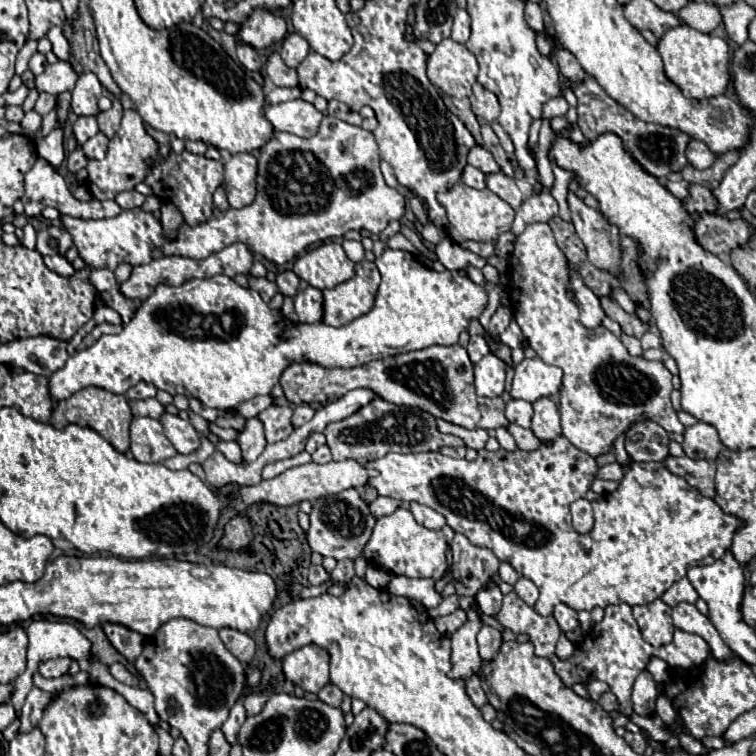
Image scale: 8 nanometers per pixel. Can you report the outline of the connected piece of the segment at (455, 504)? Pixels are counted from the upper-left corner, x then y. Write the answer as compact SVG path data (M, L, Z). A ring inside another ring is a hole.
M563 434L555 440L545 440L533 452L515 450L497 452L481 450L477 460L449 458L437 452L419 454L387 454L379 460L367 462L367 468L379 472L377 478L369 478L369 484L377 488L381 496L419 502L441 512L447 524L467 536L471 544L489 548L501 562L515 568L517 574L529 578L539 588L539 600L535 610L541 616L549 616L553 606L563 602L573 610L591 610L595 606L605 608L609 604L649 604L657 600L673 582L681 580L689 568L713 564L729 548L735 530L743 526L743 520L723 512L715 500L705 498L697 488L691 488L681 476L671 474L663 462L631 464L629 472L619 482L617 490L593 500L595 526L589 534L579 534L571 526L569 504L583 498L597 474L593 456L575 448Z

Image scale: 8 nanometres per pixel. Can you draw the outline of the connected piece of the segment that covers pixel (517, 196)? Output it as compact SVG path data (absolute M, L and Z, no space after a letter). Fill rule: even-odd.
M491 172L485 176L485 180L487 180L487 188L493 190L505 202L509 202L515 210L521 206L521 190L517 188L517 184L513 186L513 180L507 178L503 172ZM513 188L515 188L515 192L513 192Z

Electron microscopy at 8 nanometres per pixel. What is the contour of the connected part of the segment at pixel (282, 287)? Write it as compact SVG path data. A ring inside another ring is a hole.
M287 270L287 272L281 272L279 276L277 276L277 286L279 286L279 292L283 294L283 296L295 296L297 294L297 290L299 290L299 278L291 272L291 270Z

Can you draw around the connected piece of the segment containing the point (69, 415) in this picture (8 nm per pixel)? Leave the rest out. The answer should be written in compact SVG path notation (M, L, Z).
M83 388L81 392L77 392L75 396L59 400L57 406L53 408L51 414L51 426L55 428L63 428L67 424L79 424L79 426L87 426L97 430L107 442L111 442L115 446L115 450L125 452L129 448L129 422L131 422L131 408L127 404L127 398L121 394L113 394L109 390L103 388Z

